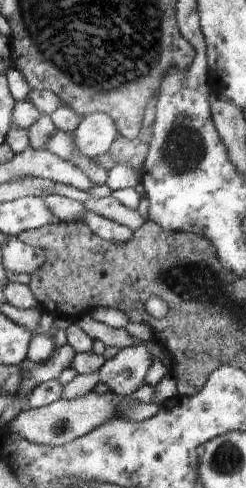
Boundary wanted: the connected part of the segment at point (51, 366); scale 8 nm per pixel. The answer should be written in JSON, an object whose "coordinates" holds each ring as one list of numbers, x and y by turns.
{"coordinates":[[67,343,60,347,52,355,52,358,46,364,34,365,28,359,20,363,22,376,31,376,36,385,51,379,57,379,64,369,71,367,72,359,77,354,74,349]]}

